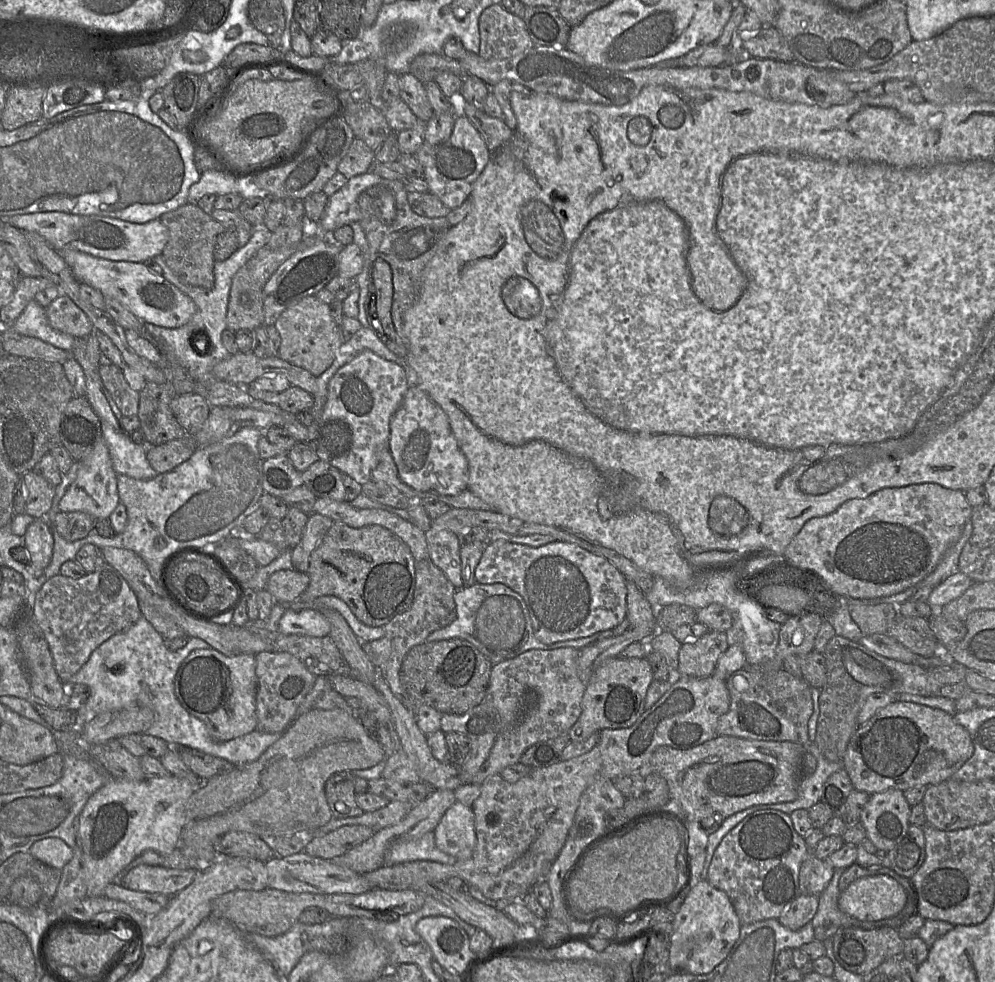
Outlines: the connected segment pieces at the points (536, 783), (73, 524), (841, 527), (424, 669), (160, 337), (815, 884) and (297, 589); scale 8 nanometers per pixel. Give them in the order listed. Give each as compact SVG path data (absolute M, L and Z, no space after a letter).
M711 675L706 678L675 676L671 688L629 728L603 729L595 747L581 756L561 760L548 767L531 768L530 772L516 783L504 780L501 774L488 777L481 784L481 793L473 802L475 814L476 846L472 856L457 860L455 864L441 864L431 861L414 861L382 866L363 874L372 889L398 891L413 889L419 891L428 882L447 881L458 876L468 885L479 889L493 901L518 901L532 891L540 881L547 881L552 863L563 848L573 824L579 801L585 790L599 777L615 780L635 772L648 771L648 763L654 751L660 746L689 749L715 738L717 723L728 712L730 696L726 682Z
M58 512L53 518L51 529L55 529L66 541L74 542L88 536L95 528L96 519L88 513Z
M934 483L883 488L866 498L850 499L831 514L808 520L782 557L815 571L836 596L861 599L891 596L915 586L936 569L947 551L961 538L971 515L972 506L959 490Z
M461 638L424 642L409 650L400 679L416 707L427 705L441 714L465 714L486 697L492 663L472 643Z
M263 224L253 227L248 243L238 248L228 259L214 262L214 286L211 289L187 285L180 281L174 272L167 266L162 254L154 256L151 261L158 263L163 269L163 277L176 286L181 292L189 296L196 311L190 320L178 328L166 328L151 323L145 323L146 331L157 341L172 348L178 363L187 370L190 377L199 385L217 380L213 377L213 367L231 355L222 343L222 333L227 329L226 316L232 279L237 271L262 247L266 246L272 232Z
M809 851L799 870L801 895L819 896L833 877L834 867Z
M295 569L279 570L269 577L265 589L272 595L275 603L286 605L298 600L308 585L307 573Z

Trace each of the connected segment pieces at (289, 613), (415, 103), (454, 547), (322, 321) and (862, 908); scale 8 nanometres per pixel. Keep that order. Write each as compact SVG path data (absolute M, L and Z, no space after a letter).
M287 608L278 625L278 631L285 635L324 637L329 635L330 629L330 623L325 616L310 608Z
M411 73L399 76L400 98L408 105L419 120L427 122L434 111L427 97L425 83Z
M431 527L425 532L429 559L446 575L454 587L464 586L461 574L461 536L446 530Z
M316 296L305 297L284 310L276 320L275 328L281 337L277 357L309 371L315 377L320 376L332 365L342 345L342 329L333 320L329 305L319 301Z
M888 875L859 878L840 892L839 909L860 921L876 921L890 918L903 910L907 892L902 885Z

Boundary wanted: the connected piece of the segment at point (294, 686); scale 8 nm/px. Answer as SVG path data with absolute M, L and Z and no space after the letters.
M261 652L256 658L256 716L255 730L284 732L297 716L299 705L312 690L316 676L295 656L286 652Z

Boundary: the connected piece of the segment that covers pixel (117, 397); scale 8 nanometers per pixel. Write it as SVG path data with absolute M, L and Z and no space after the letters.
M100 365L99 375L103 385L108 390L121 414L124 417L138 414L140 392L130 388L122 370L114 365Z

